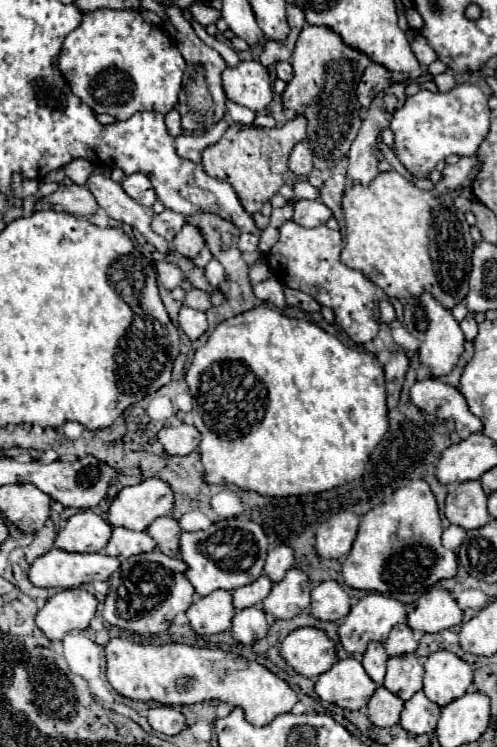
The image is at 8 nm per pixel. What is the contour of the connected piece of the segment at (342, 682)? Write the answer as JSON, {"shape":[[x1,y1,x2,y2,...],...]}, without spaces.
{"shape":[[356,658,338,660,314,682,314,692,320,700,344,710,362,710,376,688,378,686,362,670,362,664]]}

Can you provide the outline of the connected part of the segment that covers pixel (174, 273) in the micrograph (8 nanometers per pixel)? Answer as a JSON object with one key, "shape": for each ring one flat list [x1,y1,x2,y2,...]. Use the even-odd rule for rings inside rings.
{"shape":[[166,260,156,262,156,274,158,274,158,282,160,282,166,290,172,290,172,288,180,286,182,280,184,280,182,270,178,270,178,266,174,266,174,264,168,264]]}

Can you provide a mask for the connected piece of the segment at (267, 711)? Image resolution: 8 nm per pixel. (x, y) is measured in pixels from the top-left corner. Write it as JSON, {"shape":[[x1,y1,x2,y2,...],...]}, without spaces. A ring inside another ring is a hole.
{"shape":[[114,638,106,644,106,678,120,696,130,700,154,700,164,706,208,700,228,702,242,708,244,718,254,726,270,724,276,716,290,712,298,702,296,692,258,662,226,654,218,648,196,648,188,644,154,646]]}

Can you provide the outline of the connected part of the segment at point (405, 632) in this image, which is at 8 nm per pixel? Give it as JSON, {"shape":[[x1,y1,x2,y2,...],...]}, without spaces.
{"shape":[[398,624,392,628,388,640,384,642,386,654,392,656,404,656,404,654,414,654,418,648,418,640,414,632,406,624]]}

